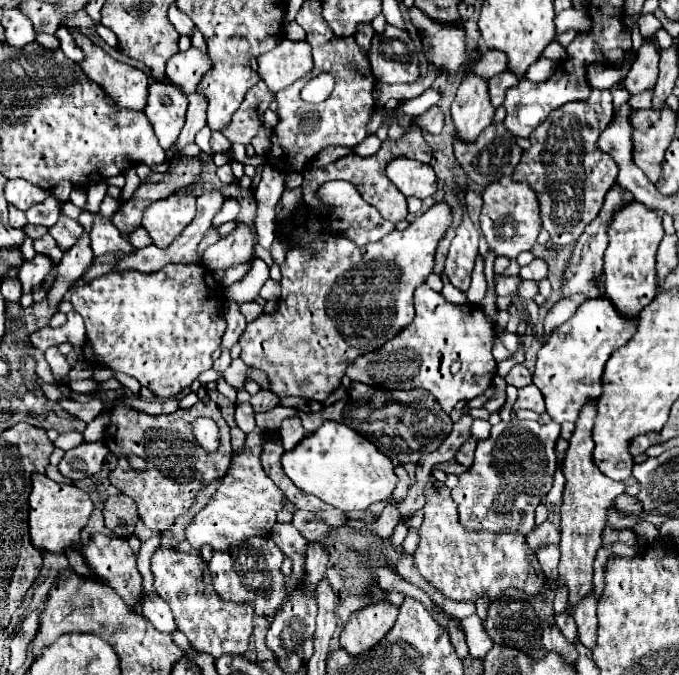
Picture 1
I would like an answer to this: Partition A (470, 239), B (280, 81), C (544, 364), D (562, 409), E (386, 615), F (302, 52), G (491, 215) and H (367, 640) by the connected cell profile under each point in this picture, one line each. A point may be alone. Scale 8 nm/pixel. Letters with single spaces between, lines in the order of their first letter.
A
B F
C D
E H
G

